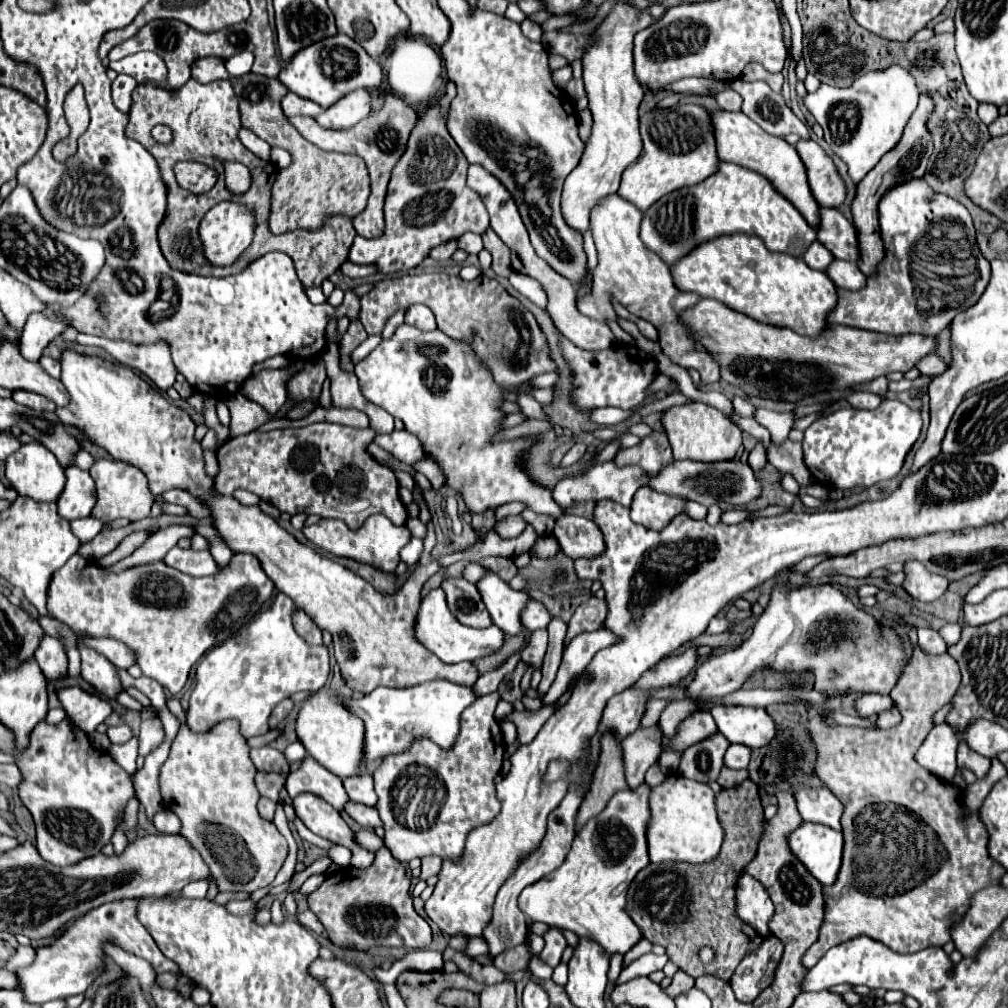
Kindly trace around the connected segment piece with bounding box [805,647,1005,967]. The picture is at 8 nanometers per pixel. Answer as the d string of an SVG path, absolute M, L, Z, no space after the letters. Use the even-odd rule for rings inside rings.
M915 647L911 663L905 667L899 683L889 693L903 717L899 725L885 731L843 725L831 729L821 723L819 715L807 723L807 731L811 733L817 753L813 771L845 807L841 817L845 849L835 883L823 887L825 921L817 943L805 953L805 967L813 967L833 945L859 935L877 939L897 953L917 953L931 945L943 947L947 941L951 941L951 927L965 915L971 897L983 887L999 885L999 877L1005 873L1005 869L987 853L989 835L987 829L983 829L979 815L973 813L969 819L965 819L965 807L963 803L959 805L959 791L927 773L913 759L917 747L933 729L933 715L953 699L957 689L957 663L953 663L947 653L929 657L919 647Z

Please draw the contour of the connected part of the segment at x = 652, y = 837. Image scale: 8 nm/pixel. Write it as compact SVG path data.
M669 773L661 785L651 789L649 807L651 819L647 823L647 849L651 863L705 863L719 853L723 829L719 827L719 819L715 815L715 793L705 783Z

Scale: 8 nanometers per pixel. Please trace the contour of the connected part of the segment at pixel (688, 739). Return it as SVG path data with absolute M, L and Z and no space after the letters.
M695 711L679 723L677 733L673 737L663 737L661 749L663 751L687 749L687 747L699 743L701 739L713 735L715 731L717 731L717 727L715 727L715 721L711 719L711 713L709 711Z

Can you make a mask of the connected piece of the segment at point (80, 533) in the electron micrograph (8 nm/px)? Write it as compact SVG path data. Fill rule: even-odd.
M85 517L85 519L71 521L71 529L73 529L75 537L81 539L81 543L91 541L101 531L101 527L103 527L103 523L99 519L93 519L93 517Z

